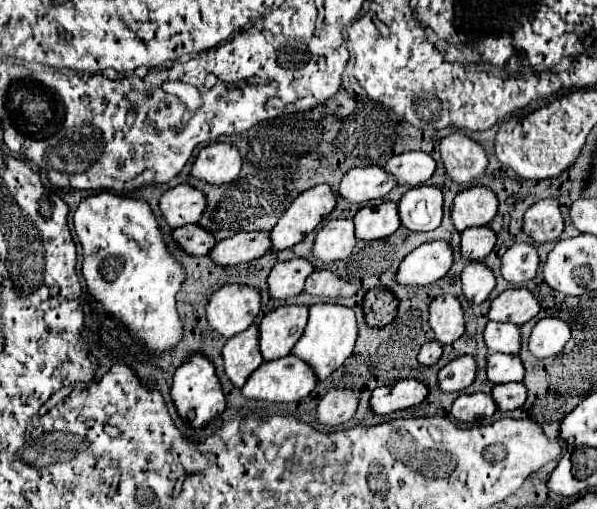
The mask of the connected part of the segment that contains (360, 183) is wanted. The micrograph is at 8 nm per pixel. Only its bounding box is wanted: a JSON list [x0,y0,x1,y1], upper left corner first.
[337,167,395,205]

